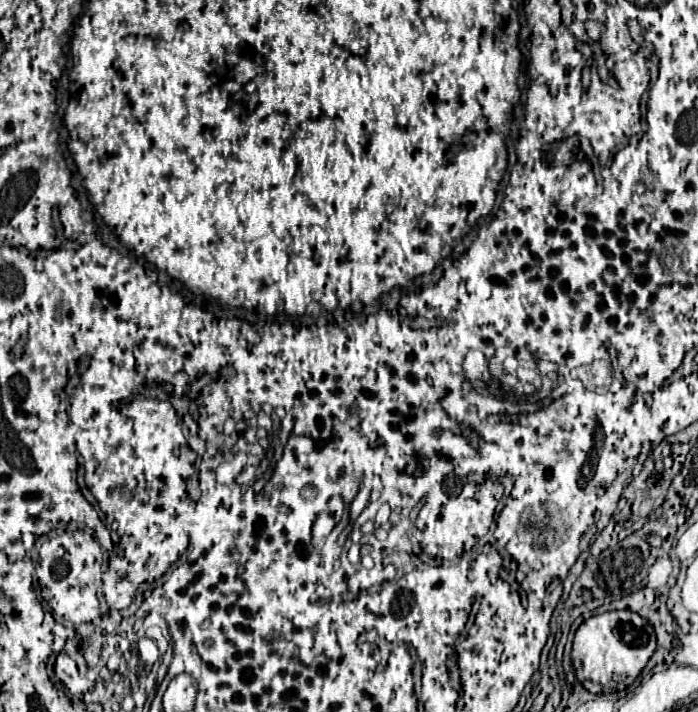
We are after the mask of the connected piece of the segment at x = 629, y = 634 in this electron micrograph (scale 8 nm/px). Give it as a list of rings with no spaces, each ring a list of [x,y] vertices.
[[[607,611],[595,615],[581,623],[573,637],[573,669],[583,687],[591,693],[603,693],[607,689],[625,689],[629,687],[647,665],[649,657],[655,651],[655,631],[653,627],[639,617],[637,613],[623,611]]]

